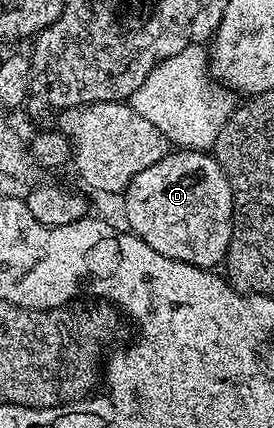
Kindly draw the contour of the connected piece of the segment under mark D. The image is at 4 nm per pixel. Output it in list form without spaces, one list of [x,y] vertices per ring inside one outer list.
[[[184,149],[170,150],[169,154],[155,161],[155,165],[143,169],[143,173],[135,173],[133,180],[125,186],[123,198],[128,230],[147,241],[155,253],[163,253],[163,257],[171,257],[196,267],[213,269],[224,264],[233,232],[233,190],[212,154]]]

